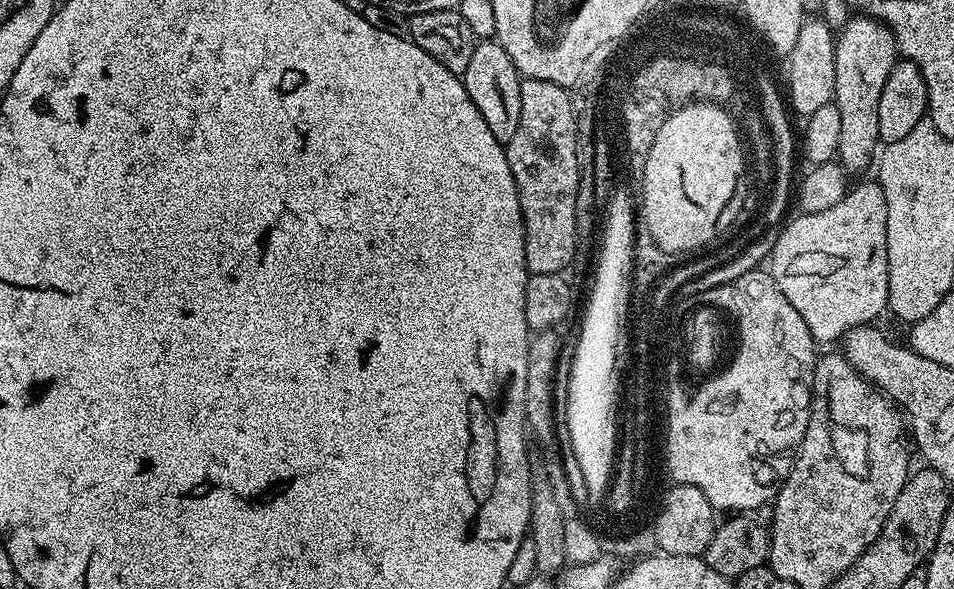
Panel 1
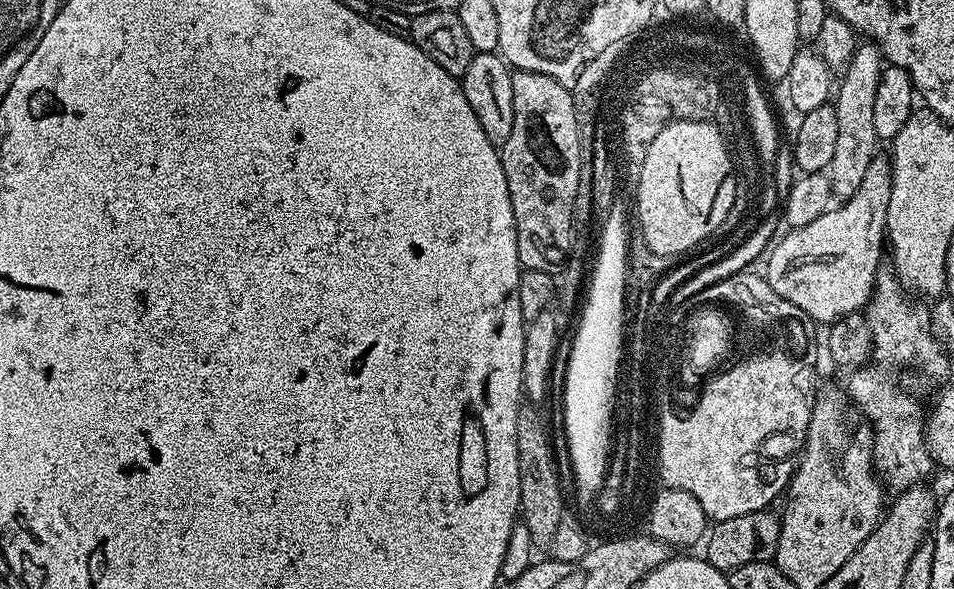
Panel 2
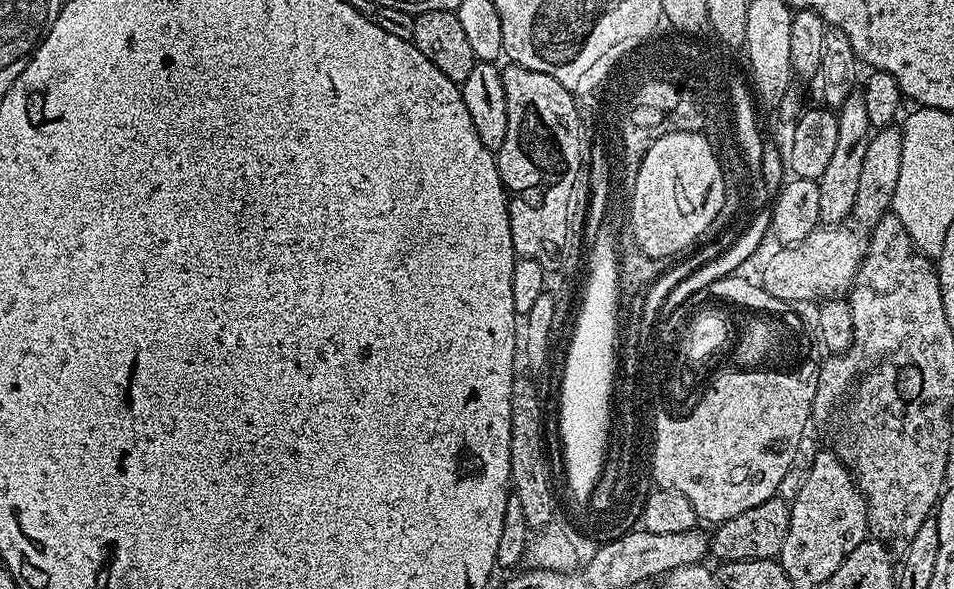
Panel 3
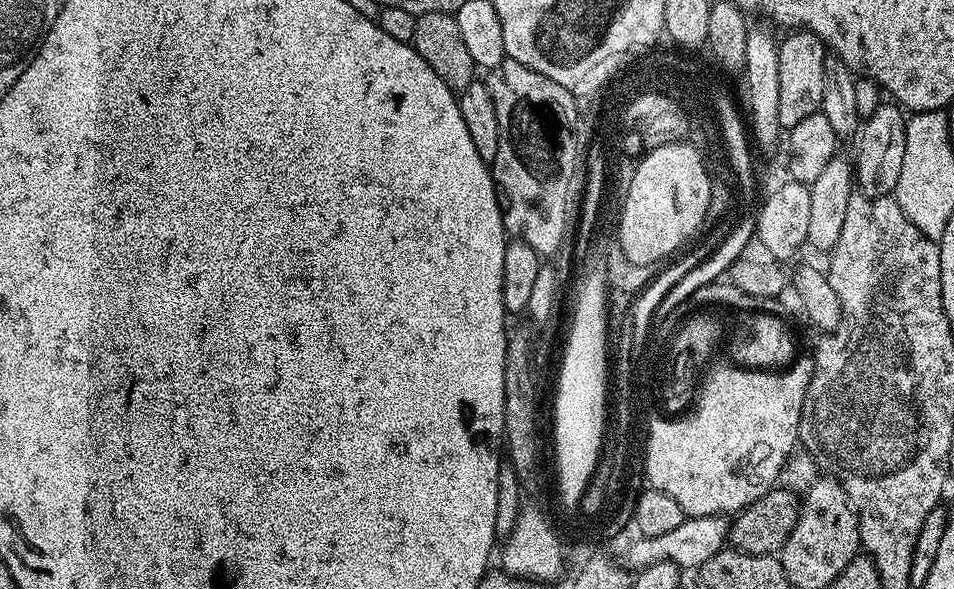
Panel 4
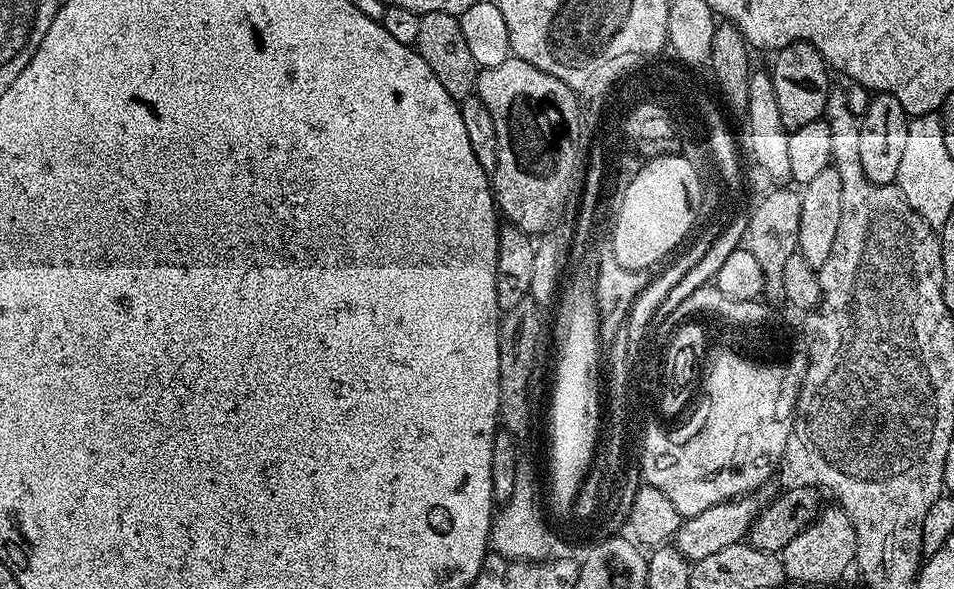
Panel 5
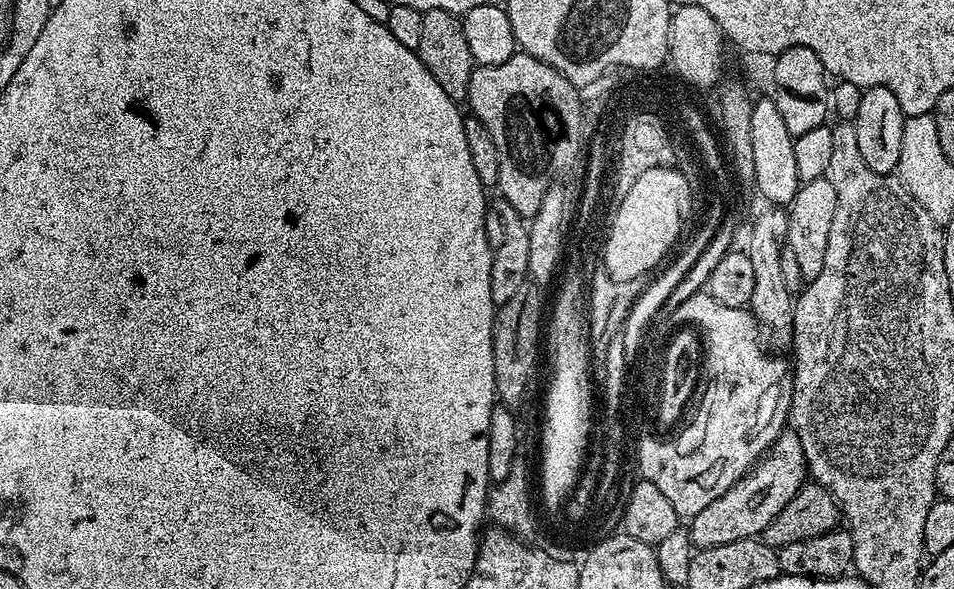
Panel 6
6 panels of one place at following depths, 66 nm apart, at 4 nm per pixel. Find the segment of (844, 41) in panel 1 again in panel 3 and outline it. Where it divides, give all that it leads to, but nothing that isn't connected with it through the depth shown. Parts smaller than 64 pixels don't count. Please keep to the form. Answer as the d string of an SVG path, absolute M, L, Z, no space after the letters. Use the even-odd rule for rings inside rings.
M854 94L846 98L838 110L838 143L834 146L834 155L830 163L820 175L818 194L818 210L820 224L824 226L840 226L851 217L854 210L854 198L858 194L858 177L862 174L862 162L866 158L866 146L870 142L870 133L873 131L869 115L866 114L866 102L863 95Z

